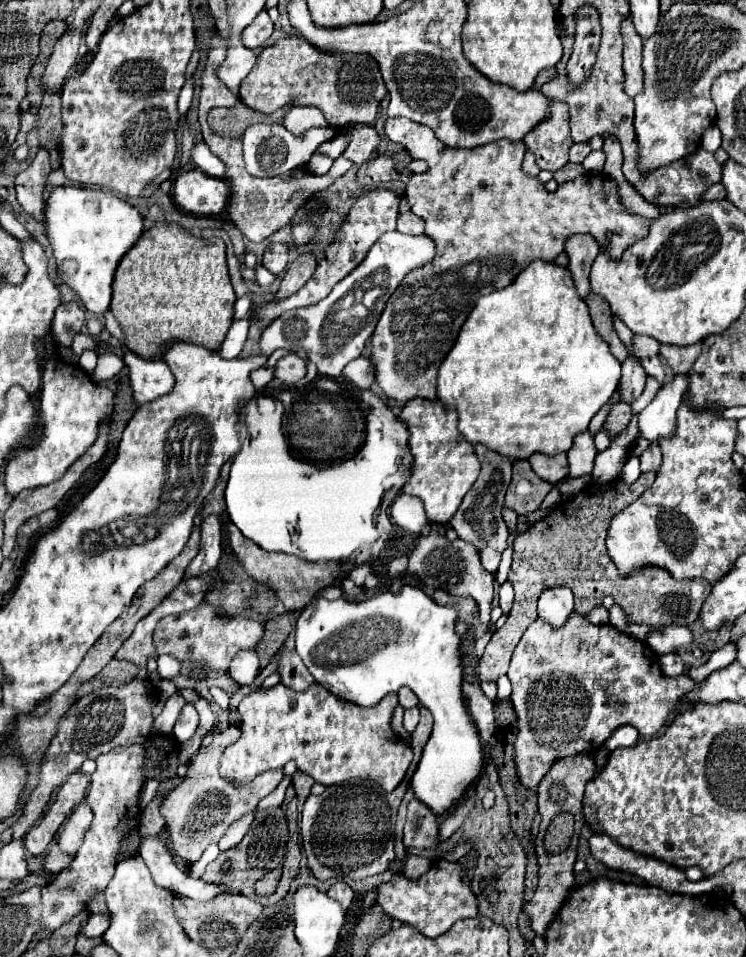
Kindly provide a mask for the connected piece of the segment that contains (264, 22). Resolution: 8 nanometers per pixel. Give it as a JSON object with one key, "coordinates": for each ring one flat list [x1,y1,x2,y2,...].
{"coordinates":[[260,11,258,17,254,19,254,23,250,23,250,25,242,31,242,35,240,35,242,45,248,47,248,49,262,47,264,41,272,35,272,29,274,29,274,23,270,21,268,13,266,13,266,11]]}

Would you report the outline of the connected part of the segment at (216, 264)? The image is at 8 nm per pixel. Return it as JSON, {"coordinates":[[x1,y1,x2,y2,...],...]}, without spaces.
{"coordinates":[[164,221,146,229,140,235,138,243,118,263,112,283,110,309,122,327,126,347,144,359,154,359,160,353,160,347,172,339,190,341,196,345,204,345,210,351,216,351,230,329,234,301,236,295,228,275,224,243,206,245,204,241,196,239,188,229]]}

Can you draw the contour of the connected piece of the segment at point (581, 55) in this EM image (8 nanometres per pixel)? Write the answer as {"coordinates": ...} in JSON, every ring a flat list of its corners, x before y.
{"coordinates":[[580,7,574,15,574,51,568,61,568,83,572,89,578,89,592,71,596,63,596,53,600,47,600,21,596,7]]}

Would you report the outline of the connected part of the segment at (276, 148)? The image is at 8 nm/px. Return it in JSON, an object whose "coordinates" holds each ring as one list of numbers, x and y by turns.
{"coordinates":[[250,125,244,131,244,161,246,169,254,177,276,177,310,161,316,147,334,137,334,129,310,129,302,137,294,137,284,125]]}

